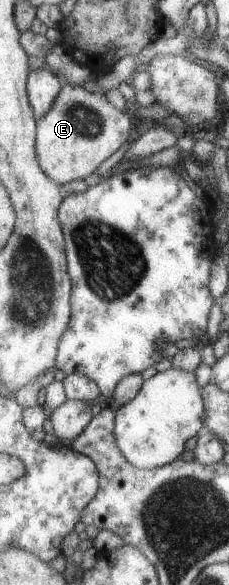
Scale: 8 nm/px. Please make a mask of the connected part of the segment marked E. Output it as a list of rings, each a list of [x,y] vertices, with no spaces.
[[[65,84],[52,109],[40,119],[38,125],[37,155],[40,166],[46,175],[61,187],[71,181],[84,180],[93,175],[110,155],[114,155],[124,143],[133,140],[130,134],[135,129],[136,120],[125,108],[114,107],[104,93],[96,93],[85,85]]]

